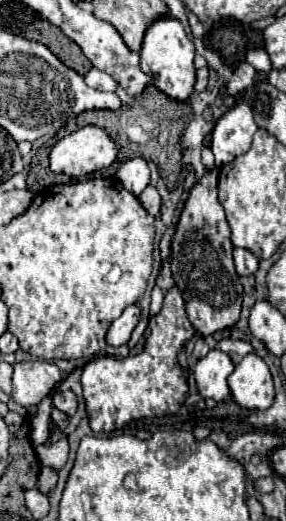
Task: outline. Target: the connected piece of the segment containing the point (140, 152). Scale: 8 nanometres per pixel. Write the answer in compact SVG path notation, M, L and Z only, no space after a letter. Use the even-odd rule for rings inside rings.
M152 84L146 86L144 92L136 96L130 106L122 106L120 110L88 110L76 116L78 126L88 126L88 124L100 126L120 144L122 152L118 160L140 156L160 166L158 172L160 178L166 182L168 190L176 190L180 184L180 174L182 174L180 136L190 120L192 120L192 108L188 102L176 102L168 98L164 92L156 90Z

